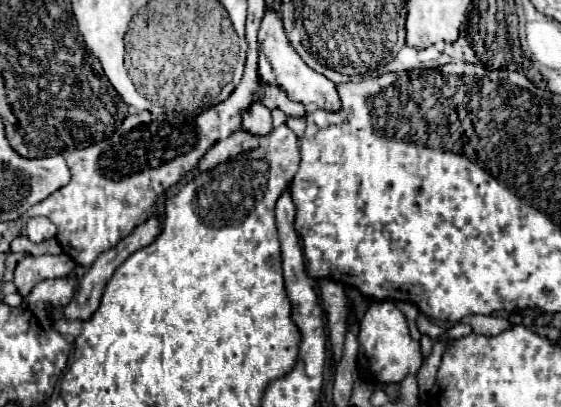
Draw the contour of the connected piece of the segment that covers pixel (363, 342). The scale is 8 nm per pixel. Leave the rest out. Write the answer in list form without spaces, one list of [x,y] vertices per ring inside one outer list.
[[[375,301],[367,309],[359,329],[359,357],[357,365],[367,369],[381,383],[401,383],[407,375],[415,375],[423,363],[419,343],[411,339],[405,315],[393,301]]]

